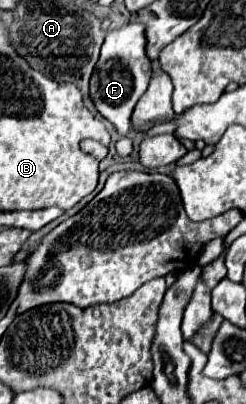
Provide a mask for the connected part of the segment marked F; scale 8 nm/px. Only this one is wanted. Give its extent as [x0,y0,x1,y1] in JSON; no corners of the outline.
[89,22,151,136]

